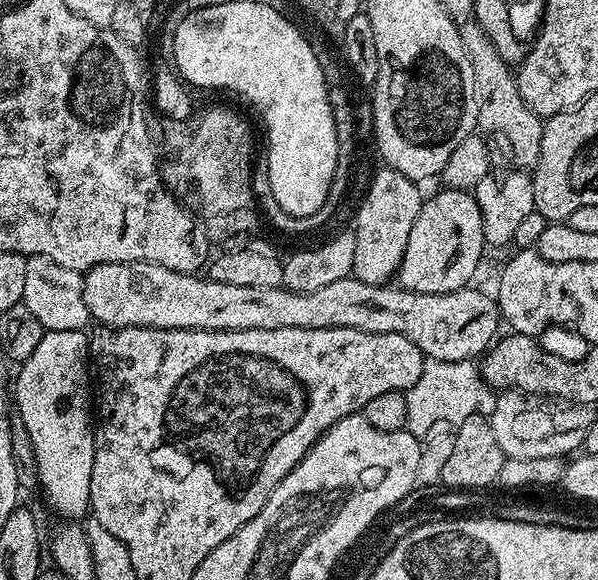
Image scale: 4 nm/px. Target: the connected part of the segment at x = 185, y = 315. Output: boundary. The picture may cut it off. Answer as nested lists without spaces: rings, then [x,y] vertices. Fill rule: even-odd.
[[[101,263],[99,266],[90,268],[84,273],[82,280],[83,300],[87,305],[90,317],[100,325],[106,327],[133,328],[133,327],[152,327],[152,328],[169,328],[169,329],[207,329],[210,332],[242,332],[243,330],[283,330],[284,328],[302,328],[303,330],[319,330],[320,328],[354,328],[355,330],[363,330],[364,332],[374,332],[375,334],[403,334],[403,338],[407,338],[411,342],[415,342],[415,346],[419,346],[419,350],[424,356],[430,360],[445,362],[459,362],[460,360],[473,360],[480,357],[494,343],[495,337],[498,335],[497,324],[499,325],[499,309],[496,299],[492,295],[489,296],[485,292],[480,292],[474,286],[466,286],[455,290],[454,292],[444,292],[443,294],[423,294],[422,292],[409,292],[406,288],[400,286],[386,286],[384,284],[368,284],[357,279],[356,276],[350,274],[339,278],[339,282],[331,282],[327,286],[323,286],[323,290],[311,290],[309,292],[291,292],[288,288],[282,286],[279,288],[260,288],[259,286],[231,286],[227,282],[215,282],[208,277],[194,273],[179,272],[168,270],[165,266],[159,266],[157,263]]]

